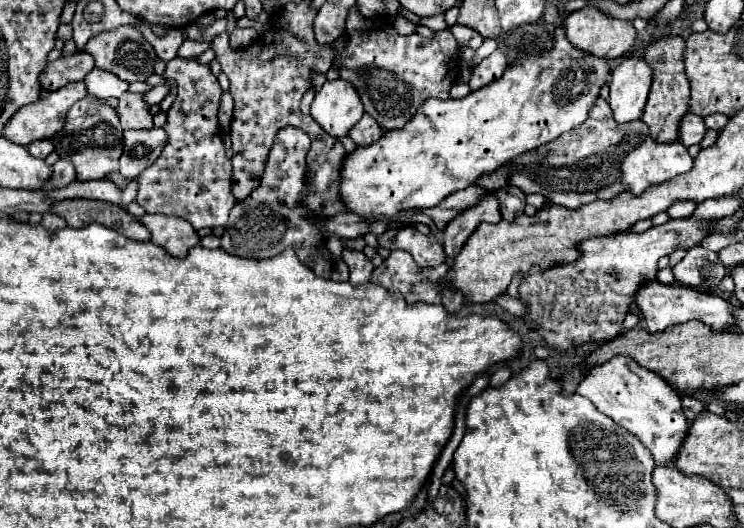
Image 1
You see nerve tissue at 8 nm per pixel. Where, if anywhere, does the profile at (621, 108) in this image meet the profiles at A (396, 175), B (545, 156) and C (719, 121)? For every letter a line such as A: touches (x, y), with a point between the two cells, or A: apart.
A: touches (610, 75)
B: touches (614, 117)
C: apart

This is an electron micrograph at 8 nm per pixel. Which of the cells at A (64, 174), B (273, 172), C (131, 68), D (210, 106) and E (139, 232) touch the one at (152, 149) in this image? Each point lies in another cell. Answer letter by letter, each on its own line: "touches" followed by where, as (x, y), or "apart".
A: apart
B: apart
C: apart
D: touches (157, 156)
E: apart

